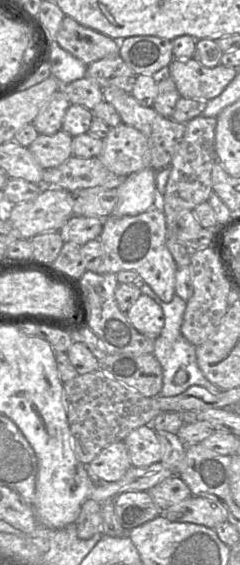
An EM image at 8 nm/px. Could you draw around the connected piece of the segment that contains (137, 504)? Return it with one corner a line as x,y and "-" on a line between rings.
128,491
113,499
114,511
126,530
142,525
160,514
148,491

